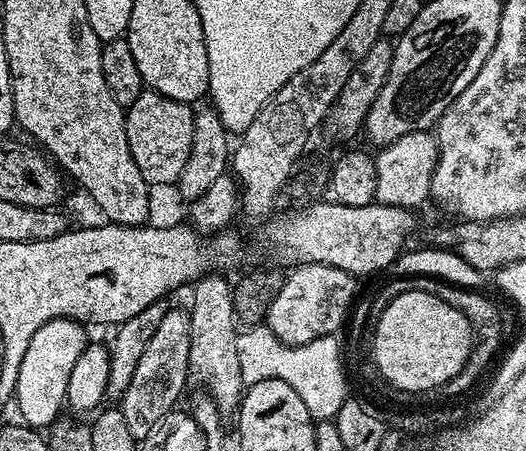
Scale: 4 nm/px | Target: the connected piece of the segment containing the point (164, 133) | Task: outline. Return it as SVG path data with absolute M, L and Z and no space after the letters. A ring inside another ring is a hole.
M146 89L130 107L125 108L125 113L128 149L132 149L132 157L144 181L155 188L177 184L180 173L184 173L188 153L192 153L193 106Z

